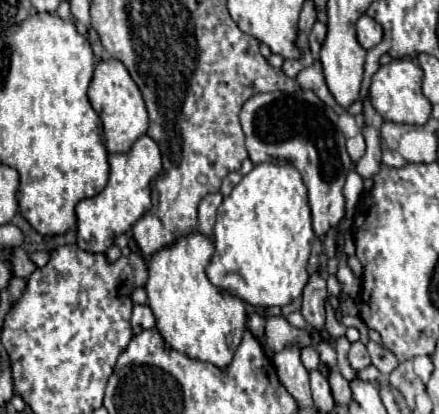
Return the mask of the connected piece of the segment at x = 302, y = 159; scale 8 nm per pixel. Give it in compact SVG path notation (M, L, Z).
M297 89L293 93L273 91L253 95L239 113L245 133L245 147L249 159L259 163L291 161L303 177L309 191L309 205L313 213L313 229L321 239L331 225L337 225L345 215L343 185L351 167L345 149L345 135L337 127L337 113L327 107L313 91Z

